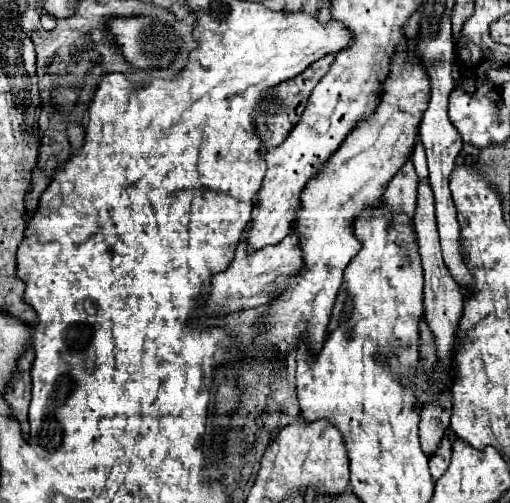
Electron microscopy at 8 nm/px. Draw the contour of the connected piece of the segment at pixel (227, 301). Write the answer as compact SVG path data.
M290 231L290 235L286 235L278 245L264 247L254 253L248 253L246 241L242 239L240 245L236 247L236 255L234 255L234 261L230 263L230 267L212 277L212 291L206 299L206 315L208 317L228 315L234 311L242 311L242 309L260 307L260 305L270 303L272 295L262 293L262 287L268 287L280 275L286 275L286 277L298 275L302 265L304 263L302 263L302 255L300 255L300 245L298 245L298 237L294 231Z

